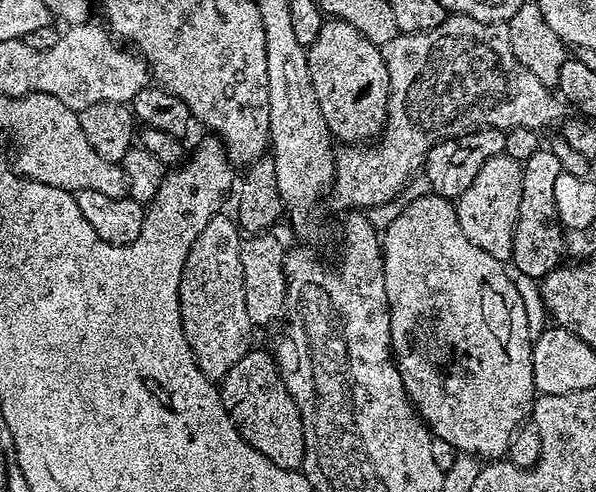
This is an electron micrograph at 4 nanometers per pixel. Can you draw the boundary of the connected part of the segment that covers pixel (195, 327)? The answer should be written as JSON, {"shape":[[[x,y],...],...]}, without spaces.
{"shape":[[[228,212],[216,213],[199,231],[179,283],[181,322],[187,343],[197,366],[210,379],[220,379],[247,355],[251,348],[249,336],[255,332],[253,320],[247,315],[245,276],[241,258],[243,234]]]}

